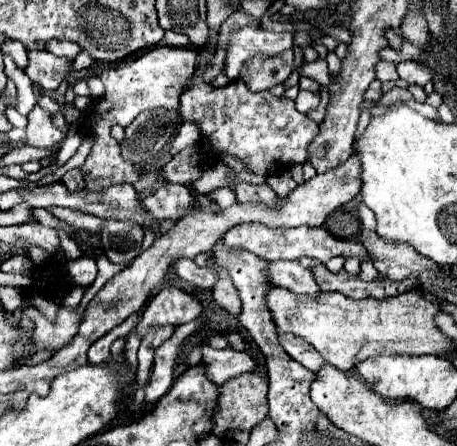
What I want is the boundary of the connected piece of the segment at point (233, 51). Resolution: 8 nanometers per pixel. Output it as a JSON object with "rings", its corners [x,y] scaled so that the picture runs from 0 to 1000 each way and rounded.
{"rings":[[[532,63],[532,67],[514,72],[505,94],[501,94],[492,166],[505,179],[519,179],[523,157],[540,130],[549,130],[567,117],[611,121],[628,108],[637,108],[637,76],[632,72],[597,76],[580,63],[562,63],[562,67],[558,63]]]}

